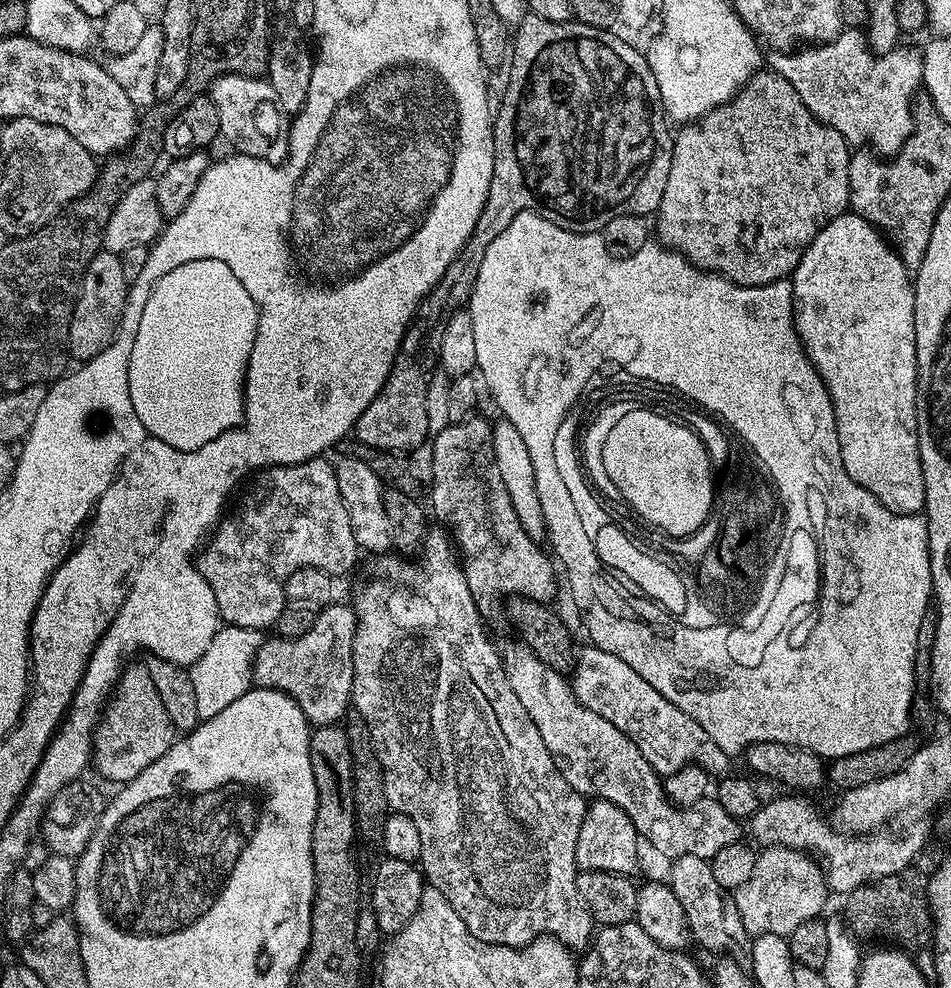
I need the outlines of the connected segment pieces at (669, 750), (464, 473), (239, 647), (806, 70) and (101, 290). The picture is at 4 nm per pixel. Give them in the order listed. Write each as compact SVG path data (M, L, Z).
M595 646L587 647L575 653L571 665L570 687L577 702L594 710L594 714L606 718L606 722L625 732L640 747L640 753L644 757L657 756L664 760L667 756L676 756L680 752L681 761L691 761L692 751L696 748L696 736L698 737L696 720L690 718L690 714L678 710L674 702L662 698L662 694L658 694L658 690L654 690L654 686L650 686L642 674L630 670L622 658Z
M474 414L468 420L457 424L449 422L440 432L435 433L433 440L436 441L431 441L430 444L432 450L430 512L445 524L443 527L450 533L455 547L468 555L462 560L464 577L468 579L468 589L474 598L476 609L480 611L481 617L488 618L488 615L496 607L497 611L502 601L510 596L525 596L531 600L548 602L556 592L556 572L552 569L553 561L549 553L547 551L544 553L537 541L532 540L522 530L518 516L514 514L514 506L510 506L510 494L506 494L506 485L502 482L502 474L498 474L498 466L484 460L484 436L480 436L480 424L484 419L483 415Z
M224 624L210 638L210 646L206 646L206 654L199 656L190 665L194 682L195 705L201 720L214 718L214 714L222 714L230 702L238 702L242 694L253 687L252 663L256 652L266 639L265 633L259 628L243 628L233 624Z
M845 30L841 32L837 40L828 40L824 44L814 44L811 46L800 46L795 50L780 50L775 53L776 56L770 60L771 71L777 72L782 78L786 78L786 82L790 82L790 86L794 86L794 90L798 90L798 98L802 98L802 102L806 106L806 110L810 110L823 124L829 124L834 130L838 130L838 134L842 134L842 138L847 140L852 146L868 146L870 145L873 153L879 154L884 158L891 158L902 150L902 146L912 137L914 131L914 101L917 99L916 91L921 90L924 84L924 57L919 51L916 52L912 48L904 48L897 46L890 50L889 53L877 55L869 47L867 35L860 30Z
M102 250L94 258L90 258L90 266L86 266L84 277L80 279L80 292L76 296L68 331L68 351L73 361L92 360L102 354L106 346L110 346L120 328L129 287L122 274L122 262L117 253Z

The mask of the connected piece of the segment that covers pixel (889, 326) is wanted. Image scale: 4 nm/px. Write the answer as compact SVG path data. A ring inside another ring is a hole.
M849 210L844 215L834 218L819 234L812 239L804 250L804 256L798 262L795 272L790 277L790 283L794 293L794 311L796 314L796 330L800 334L800 341L804 343L806 354L812 360L812 365L818 370L822 382L828 387L832 396L832 409L836 419L838 430L838 446L842 450L842 466L846 466L846 474L858 482L886 510L897 514L910 514L911 516L923 513L924 499L926 498L926 486L922 478L922 462L918 450L918 434L916 433L916 323L914 322L914 302L916 301L916 289L913 277L908 268L901 262L896 249L891 247L889 241L875 228L869 220L863 220L861 216Z

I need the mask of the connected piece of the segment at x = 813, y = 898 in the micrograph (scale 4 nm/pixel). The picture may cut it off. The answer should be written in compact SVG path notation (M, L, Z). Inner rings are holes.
M780 846L765 847L757 855L754 874L750 874L750 882L742 882L742 886L734 892L734 903L749 937L778 934L786 938L797 926L802 926L802 922L817 919L821 915L824 899L830 896L830 889L821 865L819 868L807 855L811 856L804 850L785 850Z

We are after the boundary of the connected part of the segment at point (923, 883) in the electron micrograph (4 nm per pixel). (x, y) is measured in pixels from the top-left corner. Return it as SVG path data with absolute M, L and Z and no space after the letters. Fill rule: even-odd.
M912 866L905 867L897 876L885 880L870 880L847 893L842 919L848 931L857 938L876 936L883 930L893 936L901 949L924 948L933 943L932 907L928 904L928 876L915 872Z

